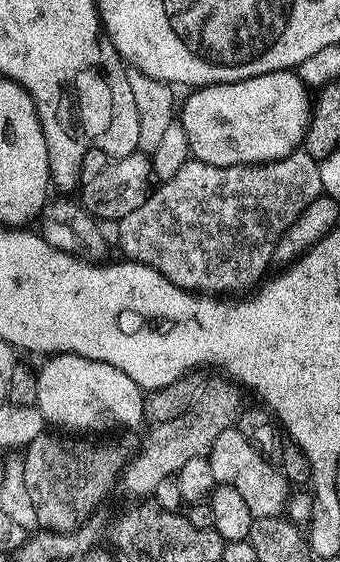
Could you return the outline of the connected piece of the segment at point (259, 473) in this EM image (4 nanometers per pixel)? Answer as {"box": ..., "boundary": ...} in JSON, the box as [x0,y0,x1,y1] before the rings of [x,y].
{"box":[208,428,292,518],"boundary":[[[237,428],[220,432],[208,457],[215,483],[236,488],[236,492],[244,496],[255,518],[277,518],[287,509],[287,503],[292,497],[290,483],[282,475],[281,469],[271,459],[264,457]]]}

